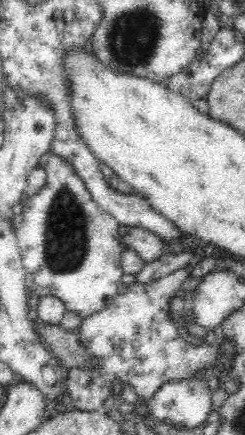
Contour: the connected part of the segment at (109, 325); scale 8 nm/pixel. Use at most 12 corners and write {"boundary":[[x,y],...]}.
{"boundary":[[178,269],[131,282],[85,317],[93,369],[69,369],[71,408],[102,410],[115,381],[150,398],[215,364],[185,342]]}

